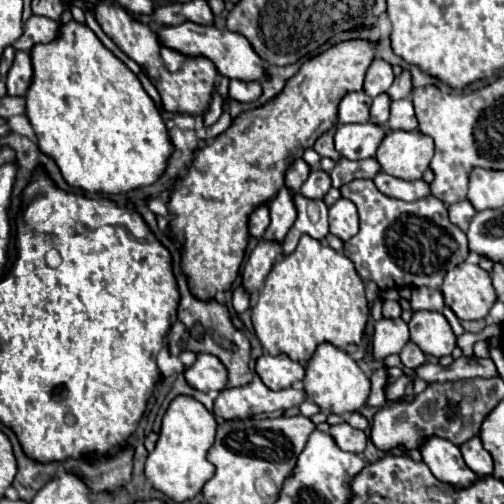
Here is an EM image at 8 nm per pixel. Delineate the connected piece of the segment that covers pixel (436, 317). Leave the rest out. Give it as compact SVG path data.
M413 312L409 322L409 336L425 354L441 358L449 356L455 348L455 334L441 312Z

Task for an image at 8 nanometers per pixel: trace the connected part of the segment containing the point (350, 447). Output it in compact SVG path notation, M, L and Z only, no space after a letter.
M347 422L343 424L337 424L337 426L331 426L329 430L329 436L335 440L335 444L345 450L345 452L355 452L355 454L361 454L367 446L367 436L363 430L357 430L357 428L351 428Z

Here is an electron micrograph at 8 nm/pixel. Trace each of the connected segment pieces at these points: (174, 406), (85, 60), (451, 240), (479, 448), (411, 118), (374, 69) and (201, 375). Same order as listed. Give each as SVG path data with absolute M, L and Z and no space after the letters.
M177 396L163 416L157 446L145 462L145 476L153 484L153 488L163 492L173 502L193 500L201 492L203 484L215 472L215 466L207 460L207 452L213 446L215 432L217 432L215 416L207 412L207 408L201 402L189 396Z
M75 20L61 24L61 40L53 40L53 44L37 44L31 58L35 74L25 96L27 118L35 130L39 150L55 160L69 186L119 196L151 186L161 178L175 152L169 130L139 78L101 44L89 26Z
M353 180L339 188L341 196L351 200L357 206L359 212L359 232L343 244L343 254L355 264L357 274L367 282L375 282L381 290L385 288L415 288L415 286L427 286L427 288L439 288L443 282L445 272L453 270L457 264L465 262L469 256L469 246L465 240L465 232L461 232L451 220L447 218L447 206L441 204L435 196L425 196L415 202L403 202L393 200L385 194L381 194L371 180Z
M475 436L475 438L469 440L469 442L465 442L465 444L461 446L461 454L463 454L465 464L467 464L473 472L477 472L479 476L491 476L491 472L493 472L493 458L491 458L491 454L483 448L483 442L481 442L479 436Z
M403 98L403 100L391 102L391 116L389 116L387 126L391 130L415 130L417 128L417 118L413 112L411 100Z
M375 58L373 64L371 64L369 70L367 70L363 92L365 92L367 96L375 98L377 94L387 92L391 84L393 84L393 70L391 70L391 64L387 64L387 62L381 60L381 58Z
M197 356L195 364L183 372L187 384L201 392L221 392L225 388L225 368L215 356Z

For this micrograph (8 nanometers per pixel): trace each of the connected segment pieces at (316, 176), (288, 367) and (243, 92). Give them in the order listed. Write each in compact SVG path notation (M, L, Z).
M313 170L313 172L309 174L309 178L303 182L303 186L301 186L299 192L301 192L305 198L323 198L329 188L331 188L329 174L323 172L323 170Z
M285 354L259 356L255 372L261 378L261 382L271 390L283 390L289 388L293 382L303 380L303 366Z
M231 80L229 84L229 96L239 102L253 102L261 96L261 84L259 82L243 82L243 80Z

